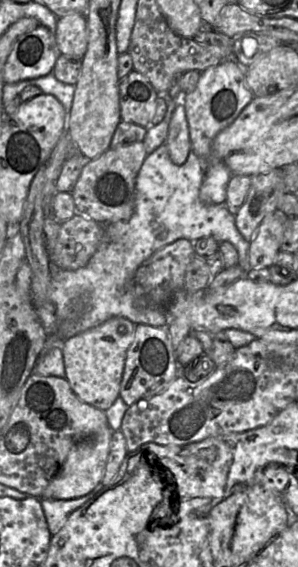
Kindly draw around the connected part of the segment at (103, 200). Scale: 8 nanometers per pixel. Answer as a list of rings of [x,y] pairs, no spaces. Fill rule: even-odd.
[[[138,141],[108,148],[90,160],[71,191],[77,214],[101,224],[129,220],[135,210],[135,180],[147,155],[144,143]]]

